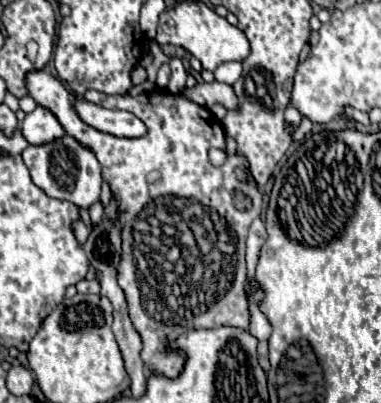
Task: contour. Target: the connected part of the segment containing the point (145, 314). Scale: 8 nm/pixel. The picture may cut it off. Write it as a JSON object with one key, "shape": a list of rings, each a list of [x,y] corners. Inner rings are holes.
{"shape":[[[29,71],[27,73],[27,91],[43,107],[51,109],[65,133],[75,137],[81,145],[95,151],[101,167],[103,179],[111,185],[113,195],[119,199],[119,213],[123,225],[123,255],[119,263],[119,287],[127,295],[129,315],[143,339],[141,357],[147,363],[149,371],[161,373],[165,377],[177,377],[183,369],[185,357],[181,353],[169,351],[169,343],[177,339],[187,329],[211,329],[221,325],[233,325],[247,329],[249,327],[249,309],[243,293],[245,283],[245,239],[247,229],[255,217],[261,215],[261,191],[253,177],[239,181],[235,175],[237,167],[245,167],[247,159],[239,153],[227,157],[221,167],[213,167],[207,151],[211,147],[225,151],[225,131],[219,119],[205,107],[199,107],[183,97],[175,97],[161,91],[141,93],[137,97],[129,95],[105,95],[101,91],[85,91],[83,99],[99,107],[115,107],[133,111],[145,125],[147,135],[143,139],[115,139],[109,133],[95,131],[75,115],[77,95],[67,89],[67,85],[53,77],[49,71]],[[233,189],[249,195],[253,199],[251,211],[237,211],[233,205]]]}

